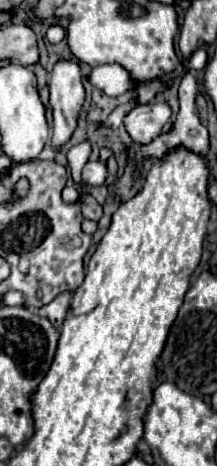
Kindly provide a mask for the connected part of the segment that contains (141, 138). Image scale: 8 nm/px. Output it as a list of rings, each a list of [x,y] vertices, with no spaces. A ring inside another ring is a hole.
[[[136,102],[136,106],[124,116],[124,126],[132,144],[150,144],[150,140],[162,132],[170,114],[172,110],[166,102]]]

